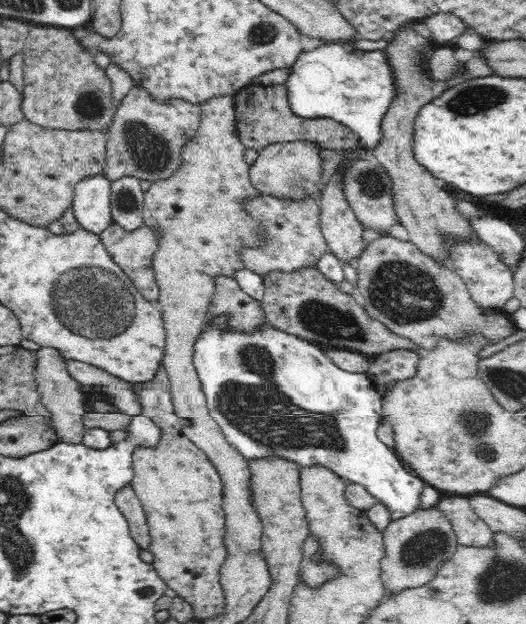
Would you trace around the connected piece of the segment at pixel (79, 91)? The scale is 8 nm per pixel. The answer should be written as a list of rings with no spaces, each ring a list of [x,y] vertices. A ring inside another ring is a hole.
[[[33,25],[21,49],[24,62],[24,89],[21,108],[26,120],[46,129],[106,131],[110,129],[117,107],[112,104],[112,82],[105,68],[94,62],[95,56],[86,50],[69,28]]]

